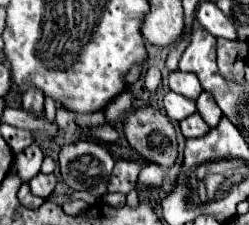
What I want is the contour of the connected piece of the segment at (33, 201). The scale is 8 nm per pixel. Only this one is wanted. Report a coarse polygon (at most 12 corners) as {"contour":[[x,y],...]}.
{"contour":[[22,184],[18,198],[26,208],[40,208],[44,198],[34,196]]}

